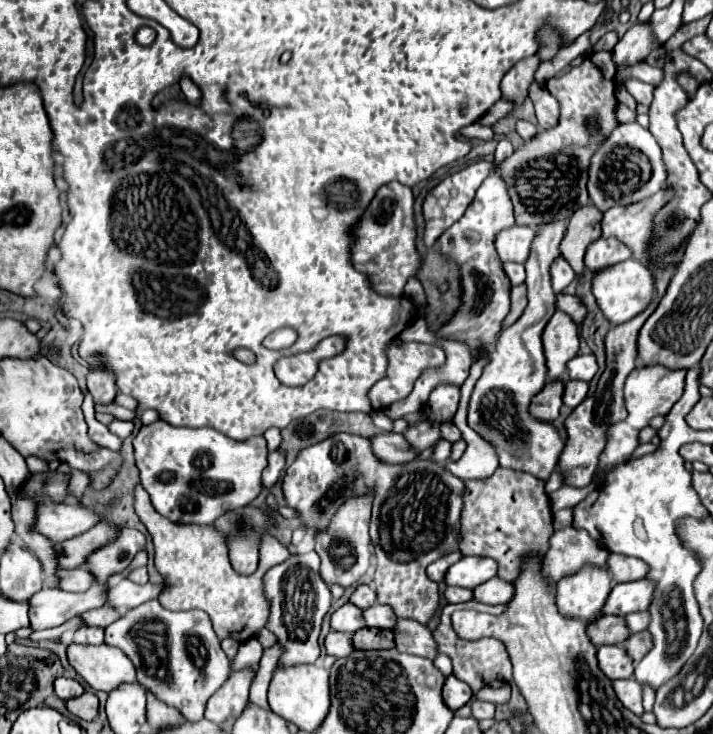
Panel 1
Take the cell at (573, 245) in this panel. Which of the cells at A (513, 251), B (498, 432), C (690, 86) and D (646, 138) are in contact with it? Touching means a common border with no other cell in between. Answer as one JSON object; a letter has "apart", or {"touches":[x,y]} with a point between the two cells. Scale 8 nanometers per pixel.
{"A":"apart","B":{"touches":[562,238]},"C":"apart","D":{"touches":[597,208]}}

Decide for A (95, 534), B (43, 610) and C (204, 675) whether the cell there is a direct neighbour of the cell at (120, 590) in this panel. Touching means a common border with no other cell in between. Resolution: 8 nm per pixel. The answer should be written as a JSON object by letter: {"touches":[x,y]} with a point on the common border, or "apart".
{"A":"apart","B":{"touches":[103,595]},"C":{"touches":[140,604]}}

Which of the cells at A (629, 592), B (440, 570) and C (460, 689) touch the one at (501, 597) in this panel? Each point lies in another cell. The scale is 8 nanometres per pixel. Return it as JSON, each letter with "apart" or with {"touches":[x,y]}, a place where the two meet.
{"A":"apart","B":"apart","C":"apart"}

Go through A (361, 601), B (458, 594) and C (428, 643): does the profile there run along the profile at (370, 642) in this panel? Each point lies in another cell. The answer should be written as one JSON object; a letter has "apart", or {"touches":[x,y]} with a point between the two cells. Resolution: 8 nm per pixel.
{"A":"apart","B":"apart","C":{"touches":[393,638]}}

